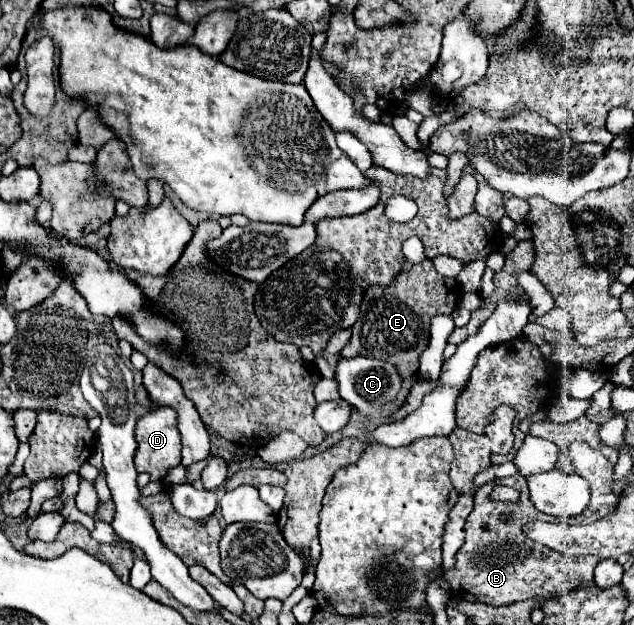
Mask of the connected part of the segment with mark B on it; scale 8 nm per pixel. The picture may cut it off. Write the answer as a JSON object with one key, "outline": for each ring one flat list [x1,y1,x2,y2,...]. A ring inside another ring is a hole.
{"outline":[[507,477,489,481,487,485,477,489,475,505,465,525,465,543,455,555,453,573,451,569,445,573,445,579,451,585,451,593,455,597,487,603,493,607,503,607,517,601,527,601,531,597,547,597,547,595,559,597,583,585,585,581,593,579,593,569,599,563,595,561,595,557,585,557,585,559,563,557,561,553,531,541,523,533,521,527,527,521,535,521,535,519,549,521,545,513,539,513,535,505,531,505,529,495,521,495,521,493,529,493,529,489,519,491,519,501,503,503,491,499,491,491,495,489,495,485,507,485],[501,513,515,513,515,515,509,523,503,523,499,521]]}

